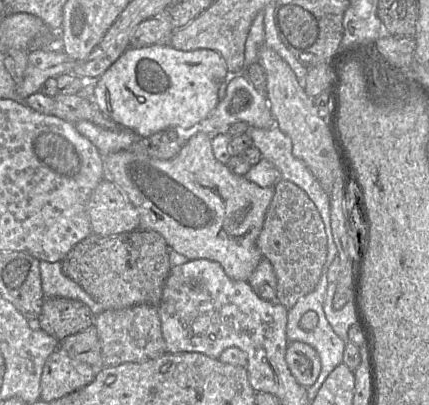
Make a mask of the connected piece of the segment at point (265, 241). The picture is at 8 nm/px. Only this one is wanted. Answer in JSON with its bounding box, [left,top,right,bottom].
[257,180,327,310]

